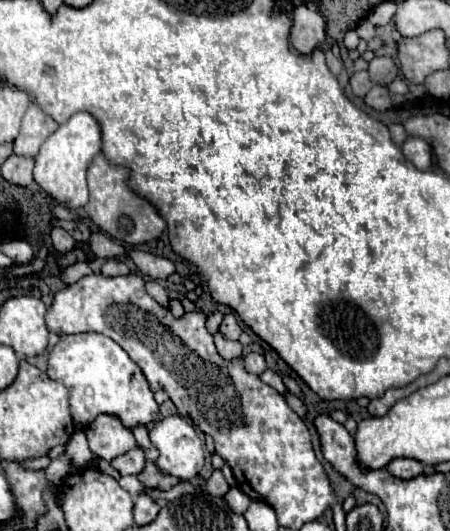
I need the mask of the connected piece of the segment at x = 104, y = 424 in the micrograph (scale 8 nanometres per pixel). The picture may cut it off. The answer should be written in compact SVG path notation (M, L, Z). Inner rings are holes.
M100 414L88 426L86 438L88 438L90 450L108 462L120 454L126 454L136 446L132 432L124 430L124 426L120 426L120 420L108 414Z

